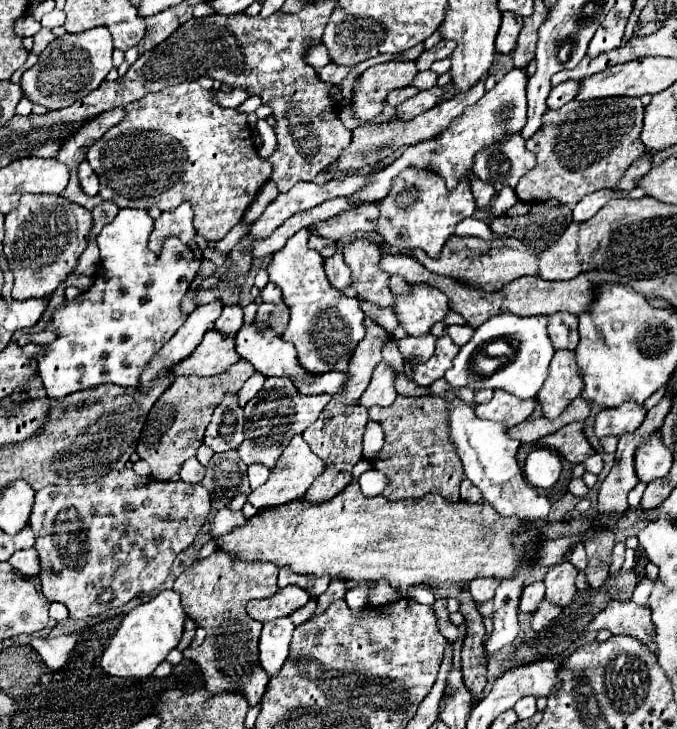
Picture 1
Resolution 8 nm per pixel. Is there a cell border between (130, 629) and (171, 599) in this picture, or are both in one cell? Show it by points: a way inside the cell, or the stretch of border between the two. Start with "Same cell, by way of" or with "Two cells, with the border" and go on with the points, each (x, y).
Same cell, by way of (138, 629), (174, 607)

